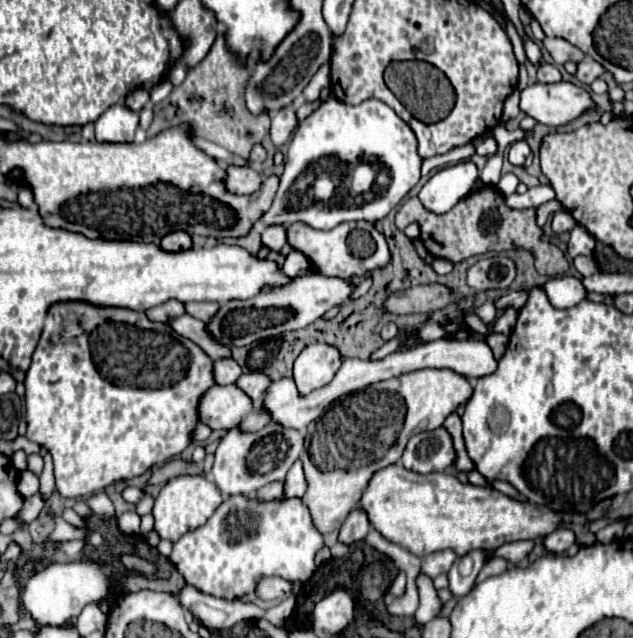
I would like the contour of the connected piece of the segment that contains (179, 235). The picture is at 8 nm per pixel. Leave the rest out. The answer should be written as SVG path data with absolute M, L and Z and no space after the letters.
M174 231L166 237L162 237L164 251L182 251L182 249L190 249L190 247L192 247L192 239L186 231Z

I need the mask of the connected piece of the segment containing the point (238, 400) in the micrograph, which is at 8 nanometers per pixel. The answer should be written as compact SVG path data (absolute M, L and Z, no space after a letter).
M214 385L198 405L200 421L212 429L234 429L252 411L254 401L236 385Z

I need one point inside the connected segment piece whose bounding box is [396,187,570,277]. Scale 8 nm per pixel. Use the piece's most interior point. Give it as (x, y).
(480, 223)

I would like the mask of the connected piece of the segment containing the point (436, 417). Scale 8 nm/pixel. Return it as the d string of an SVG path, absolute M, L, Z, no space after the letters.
M422 369L378 381L364 391L342 395L308 427L302 453L308 491L302 501L310 507L320 533L338 529L360 503L368 481L378 469L400 461L406 441L418 431L432 431L444 423L474 393L472 383L450 369Z

